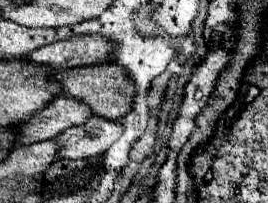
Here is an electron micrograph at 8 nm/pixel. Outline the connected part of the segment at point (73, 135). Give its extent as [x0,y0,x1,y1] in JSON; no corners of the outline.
[55,117,121,159]

